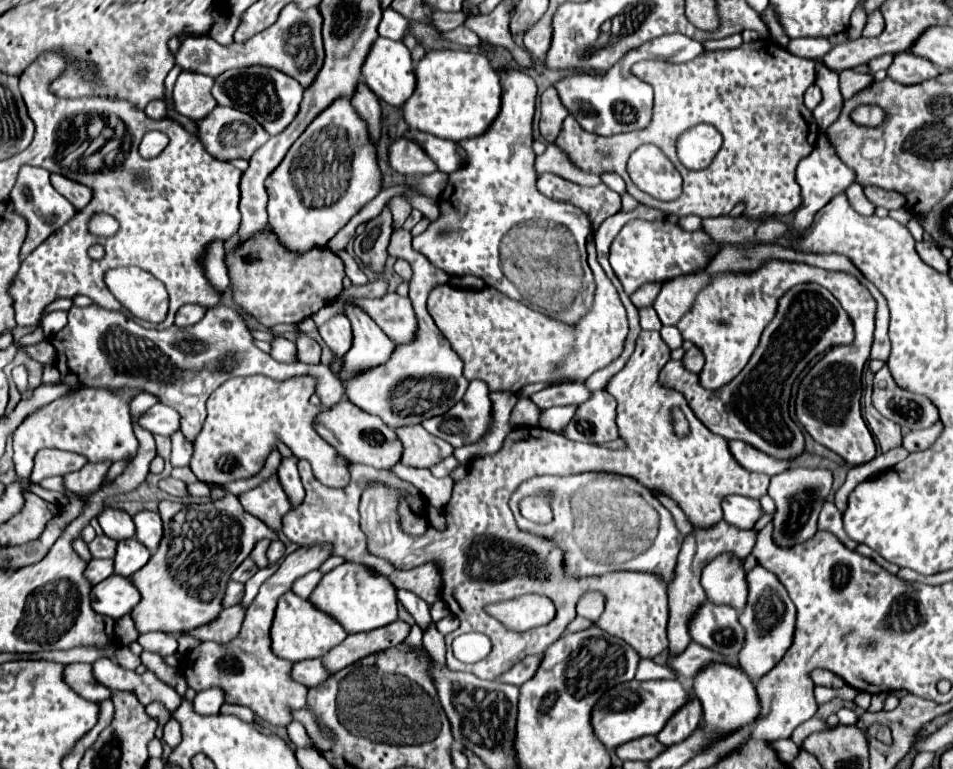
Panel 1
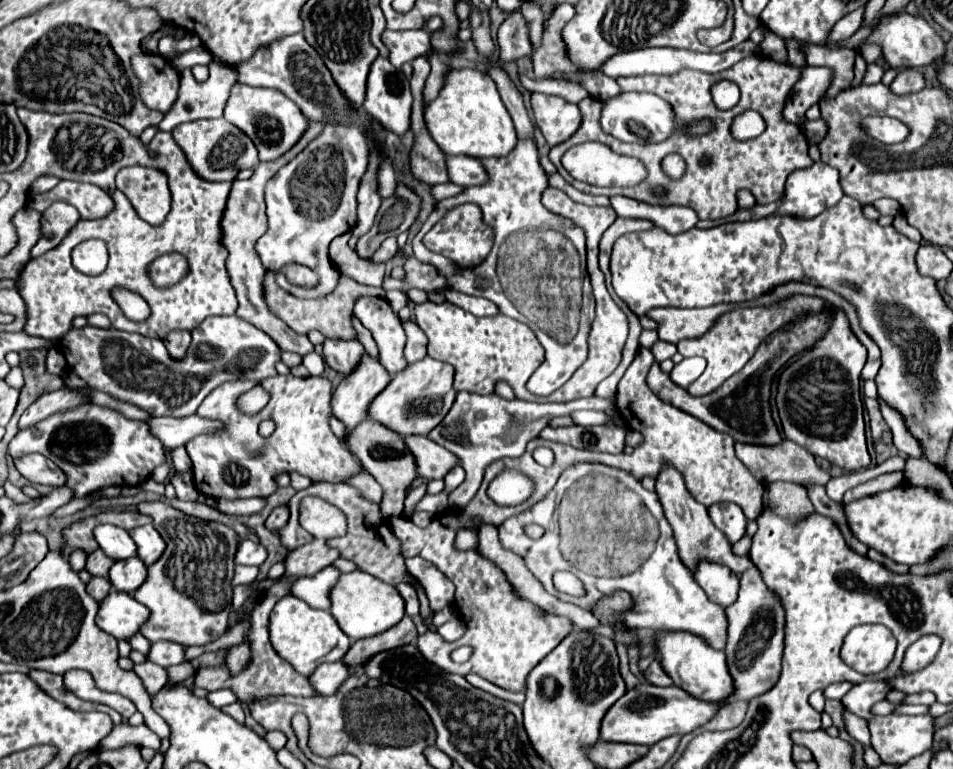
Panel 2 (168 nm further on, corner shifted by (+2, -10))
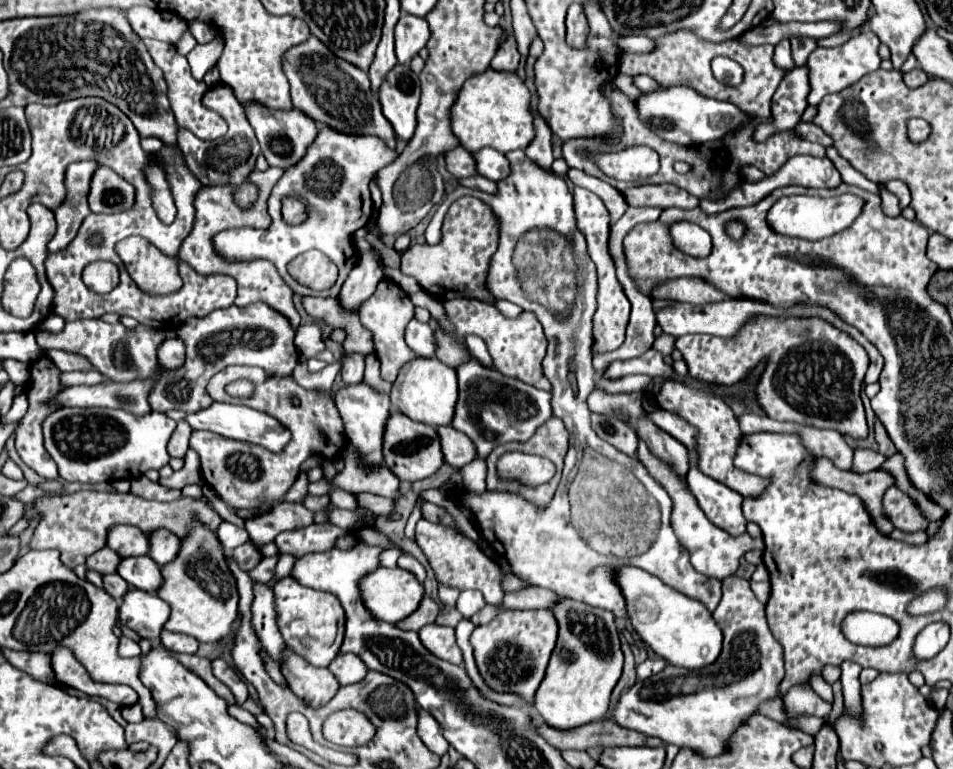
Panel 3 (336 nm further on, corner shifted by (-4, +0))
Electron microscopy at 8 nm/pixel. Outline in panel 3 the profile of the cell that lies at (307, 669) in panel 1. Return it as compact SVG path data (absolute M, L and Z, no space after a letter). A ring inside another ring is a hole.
M339 654L331 664L329 670L335 674L339 684L355 684L365 678L369 668L363 664L363 660L355 654Z

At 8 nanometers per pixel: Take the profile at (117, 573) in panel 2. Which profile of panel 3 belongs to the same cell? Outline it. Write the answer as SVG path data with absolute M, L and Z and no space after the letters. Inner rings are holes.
M149 556L123 558L117 572L131 586L135 586L139 590L145 590L145 592L157 592L161 588L161 584L163 584L161 566L155 560L151 560Z

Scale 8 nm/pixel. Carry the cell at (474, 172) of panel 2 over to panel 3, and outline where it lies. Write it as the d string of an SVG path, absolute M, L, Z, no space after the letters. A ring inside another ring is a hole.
M479 150L475 152L475 160L477 160L477 172L489 180L503 180L507 178L507 174L511 172L509 160L505 154L499 154L497 150Z

